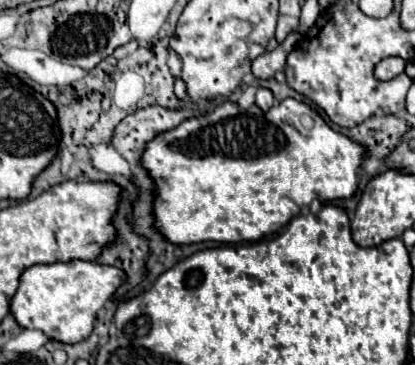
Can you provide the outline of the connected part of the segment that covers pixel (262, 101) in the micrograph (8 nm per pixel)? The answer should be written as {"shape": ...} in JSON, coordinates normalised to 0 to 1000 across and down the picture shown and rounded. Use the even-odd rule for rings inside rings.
{"shape":[[[629,238],[629,244],[619,249],[619,271],[614,271],[614,282],[619,282],[619,288],[634,299],[634,304],[653,299],[653,293],[658,293],[658,282],[663,282],[663,266],[658,266],[653,244],[639,244],[639,238]]]}

